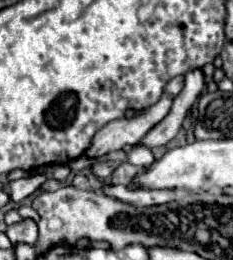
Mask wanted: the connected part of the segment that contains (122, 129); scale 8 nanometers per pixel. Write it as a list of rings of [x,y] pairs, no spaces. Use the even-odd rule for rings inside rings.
[[[173,77],[165,89],[163,89],[163,95],[161,99],[139,111],[135,117],[127,119],[127,117],[121,117],[121,119],[115,119],[111,121],[109,125],[105,125],[95,137],[93,137],[93,145],[85,151],[85,155],[89,157],[99,157],[99,155],[105,155],[109,151],[117,151],[117,149],[123,149],[125,145],[137,145],[147,133],[149,129],[153,129],[171,109],[171,101],[173,97],[183,89],[183,77]]]

